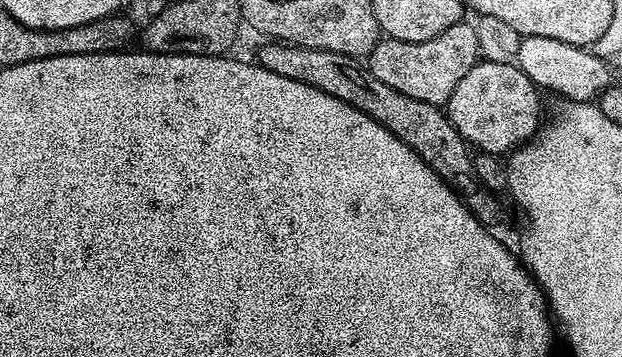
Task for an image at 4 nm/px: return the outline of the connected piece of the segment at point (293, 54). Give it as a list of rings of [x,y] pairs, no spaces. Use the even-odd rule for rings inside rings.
[[[277,41],[263,42],[256,62],[258,66],[272,73],[280,73],[280,77],[292,77],[292,81],[304,81],[304,85],[312,85],[312,89],[320,89],[320,93],[328,93],[328,97],[340,97],[348,105],[360,109],[372,121],[384,125],[408,149],[412,149],[429,165],[438,176],[448,184],[472,214],[487,225],[493,225],[502,215],[502,207],[498,204],[499,196],[490,194],[472,174],[472,151],[460,133],[446,118],[442,107],[433,107],[424,101],[416,101],[416,97],[404,97],[404,93],[396,93],[384,81],[376,81],[369,70],[353,67],[353,62],[340,53],[332,53],[324,49],[311,47],[295,47]]]

